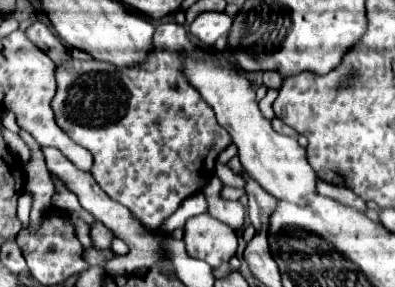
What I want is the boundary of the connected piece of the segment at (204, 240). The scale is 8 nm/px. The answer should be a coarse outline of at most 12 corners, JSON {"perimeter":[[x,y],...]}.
{"perimeter":[[188,218],[186,250],[214,268],[236,254],[236,232],[210,218]]}

